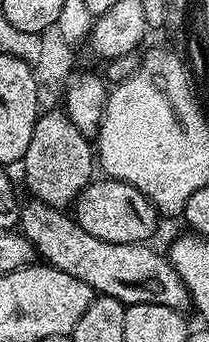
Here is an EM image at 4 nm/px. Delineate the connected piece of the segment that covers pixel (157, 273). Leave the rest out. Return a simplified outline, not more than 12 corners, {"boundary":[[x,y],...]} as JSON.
{"boundary":[[40,199],[18,226],[38,258],[124,305],[192,306],[170,258],[85,233]]}

